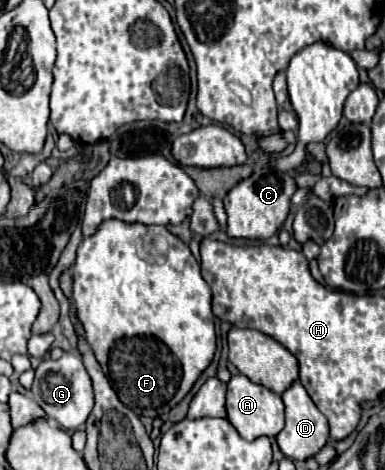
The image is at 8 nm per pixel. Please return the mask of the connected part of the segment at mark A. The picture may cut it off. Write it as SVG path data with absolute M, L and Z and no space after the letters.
M243 374L231 376L231 380L227 382L227 420L235 426L239 436L243 436L245 440L255 440L259 436L273 438L283 430L283 424L285 424L283 416L285 412L283 412L283 402L279 394L271 392L261 384L251 382Z

